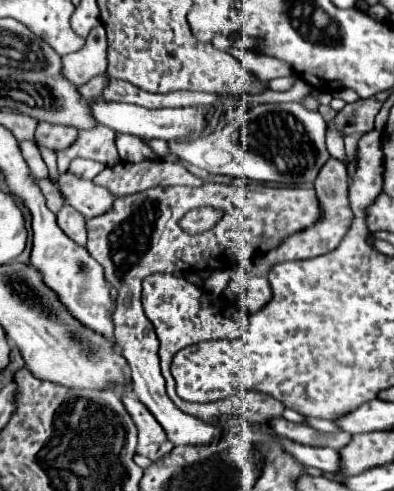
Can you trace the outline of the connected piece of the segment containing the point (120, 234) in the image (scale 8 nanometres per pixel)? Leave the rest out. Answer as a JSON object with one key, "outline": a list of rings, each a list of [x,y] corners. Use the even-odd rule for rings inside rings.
{"outline":[[[206,183],[202,187],[154,187],[124,195],[114,201],[110,211],[86,221],[86,249],[104,267],[106,281],[118,289],[116,311],[112,315],[114,339],[130,365],[132,393],[150,409],[174,445],[206,445],[222,433],[178,411],[166,397],[158,361],[158,337],[140,303],[142,281],[152,273],[212,273],[230,267],[230,251],[242,245],[250,245],[258,255],[266,255],[286,237],[316,225],[320,217],[322,209],[314,189],[268,187],[260,183],[250,183],[248,187]],[[198,207],[220,209],[222,217],[212,229],[190,235],[178,223],[188,211]]]}

